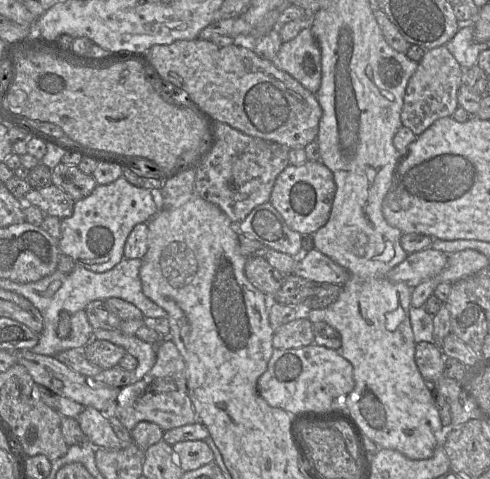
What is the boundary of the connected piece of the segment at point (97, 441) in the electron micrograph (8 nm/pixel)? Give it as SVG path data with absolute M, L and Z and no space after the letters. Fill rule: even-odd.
M91 406L84 407L76 420L95 448L122 449L121 440L114 432L109 419L101 411Z

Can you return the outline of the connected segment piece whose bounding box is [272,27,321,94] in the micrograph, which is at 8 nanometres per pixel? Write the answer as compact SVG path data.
M309 27L302 29L294 39L282 43L272 62L313 94L318 92L321 84L321 50Z

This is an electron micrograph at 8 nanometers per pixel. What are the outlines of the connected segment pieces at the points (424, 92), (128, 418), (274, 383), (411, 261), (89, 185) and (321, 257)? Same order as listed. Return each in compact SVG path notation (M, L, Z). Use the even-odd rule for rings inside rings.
M443 45L427 50L407 84L401 110L401 123L416 136L439 118L451 117L458 105L458 91L464 84L464 69Z
M172 340L157 346L153 368L139 381L121 387L116 401L116 416L130 432L141 421L152 422L163 431L199 422L188 386L186 363Z
M310 344L293 349L275 349L268 362L266 371L257 381L259 395L271 406L283 409L291 417L303 415L331 415L345 413L346 398L355 387L352 364L336 350Z
M431 247L409 254L386 275L391 282L403 282L414 288L438 275L446 266L448 255Z
M62 162L51 170L51 180L75 201L90 195L98 185L92 175L83 173L77 165Z
M316 249L302 254L296 260L292 274L315 283L331 283L343 286L349 279L345 268Z

